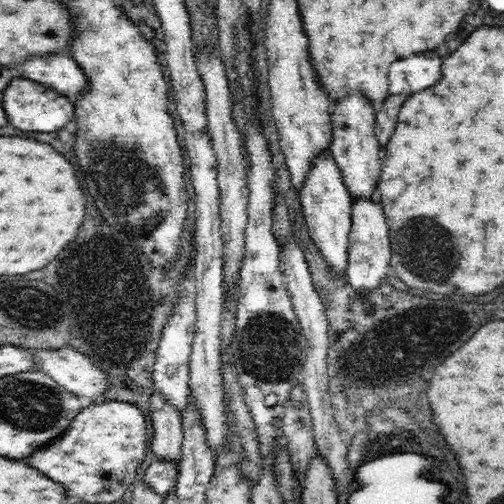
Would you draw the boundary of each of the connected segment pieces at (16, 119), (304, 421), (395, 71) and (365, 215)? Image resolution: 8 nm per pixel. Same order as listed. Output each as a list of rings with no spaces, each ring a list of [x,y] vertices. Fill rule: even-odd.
[[[14,78],[4,94],[4,110],[8,120],[24,130],[24,132],[54,132],[60,130],[64,124],[68,124],[74,118],[74,104],[68,102],[67,96],[54,92],[52,88],[46,88],[44,84],[38,84],[34,80],[26,78]]]
[[[302,384],[292,387],[290,398],[286,401],[282,434],[287,441],[286,451],[290,455],[301,501],[305,474],[311,458],[316,454],[312,417],[310,417],[307,394]]]
[[[430,52],[430,56],[426,54],[414,54],[414,56],[404,56],[402,60],[394,62],[390,66],[390,74],[388,74],[388,80],[390,80],[390,94],[414,94],[414,92],[420,92],[428,86],[434,86],[440,78],[442,78],[442,60],[438,58],[436,52]]]
[[[378,195],[368,199],[356,199],[353,202],[351,214],[351,231],[349,234],[348,264],[345,270],[348,283],[362,294],[364,291],[372,291],[378,288],[384,278],[390,275],[388,269],[391,266],[391,242],[390,229],[384,216],[383,206]]]

